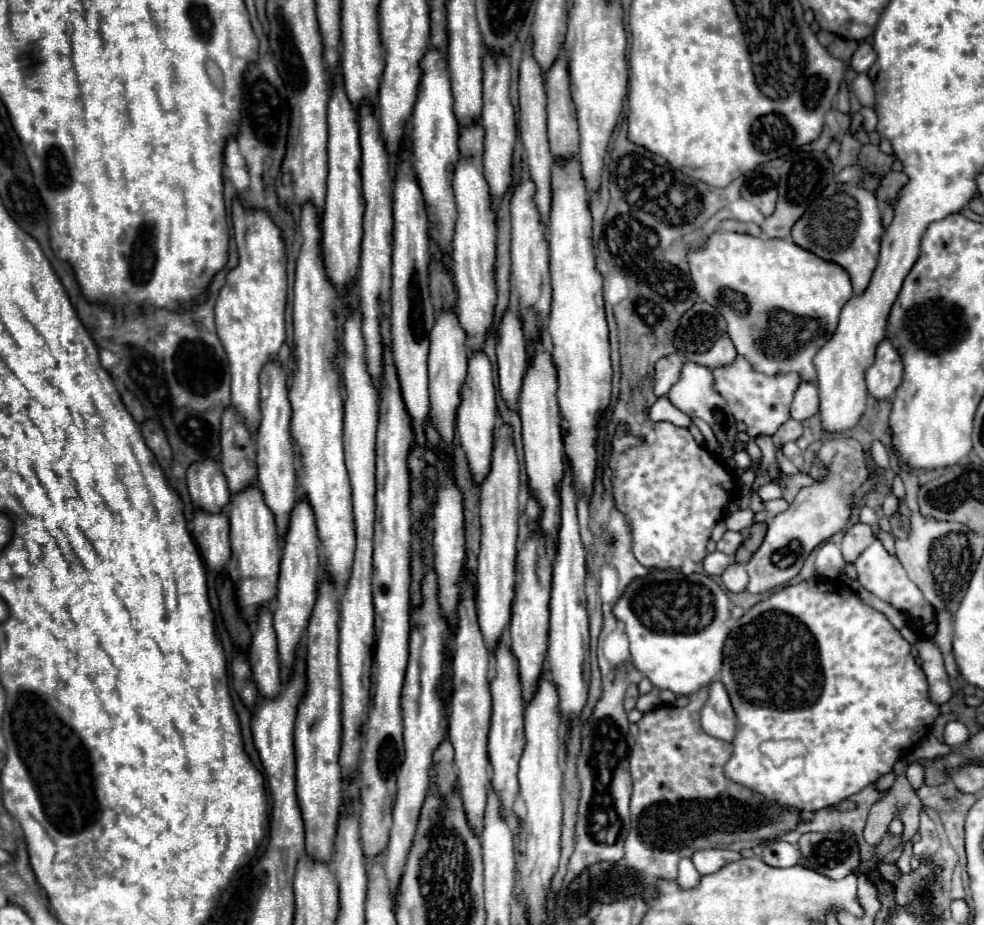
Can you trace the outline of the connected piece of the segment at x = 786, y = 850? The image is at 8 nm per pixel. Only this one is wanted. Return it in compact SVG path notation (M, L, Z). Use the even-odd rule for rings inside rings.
M773 840L773 842L767 842L763 846L763 860L771 866L795 866L801 862L801 854L799 854L799 848L789 844L789 842L783 842L783 840Z

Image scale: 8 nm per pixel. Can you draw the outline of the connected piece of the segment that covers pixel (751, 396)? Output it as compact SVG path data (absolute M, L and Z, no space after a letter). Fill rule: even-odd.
M737 356L727 366L713 368L713 378L715 378L715 384L713 384L715 392L719 392L725 398L735 420L747 426L749 436L761 436L761 434L773 436L779 430L779 426L789 420L789 406L797 386L801 384L801 378L797 372L767 376L753 370L753 366L743 356Z

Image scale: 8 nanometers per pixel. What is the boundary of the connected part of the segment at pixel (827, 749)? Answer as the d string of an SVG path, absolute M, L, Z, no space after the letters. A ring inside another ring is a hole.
M809 580L793 586L785 586L783 590L775 592L771 598L755 604L751 610L747 610L733 626L727 642L725 642L725 660L723 668L719 674L719 680L725 684L735 714L737 714L737 734L733 740L733 756L725 764L725 776L751 788L753 792L759 792L767 796L769 800L783 804L783 806L793 806L799 808L801 812L817 812L821 808L829 808L839 804L839 800L845 800L857 792L861 792L867 784L879 780L883 774L891 772L893 764L903 756L905 748L907 752L915 744L915 734L919 732L929 732L933 720L939 716L939 706L933 704L927 696L927 678L923 670L915 664L911 656L911 646L909 642L893 628L893 624L875 608L867 606L863 600L857 598L849 588L843 588L843 582L837 580ZM781 740L793 740L795 742L795 754L787 760L771 760L761 746L765 742L781 742Z

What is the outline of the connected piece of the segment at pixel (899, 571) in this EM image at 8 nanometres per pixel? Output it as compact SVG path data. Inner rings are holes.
M875 540L869 548L865 548L861 552L861 556L853 562L855 570L857 570L857 578L859 584L869 590L871 594L875 594L877 598L889 602L893 608L897 608L899 612L907 614L907 620L913 622L913 632L923 640L923 638L931 638L937 632L937 622L935 622L935 608L923 598L921 590L909 580L905 568L901 566L901 562L897 560L897 556L889 554L883 544L879 540Z

